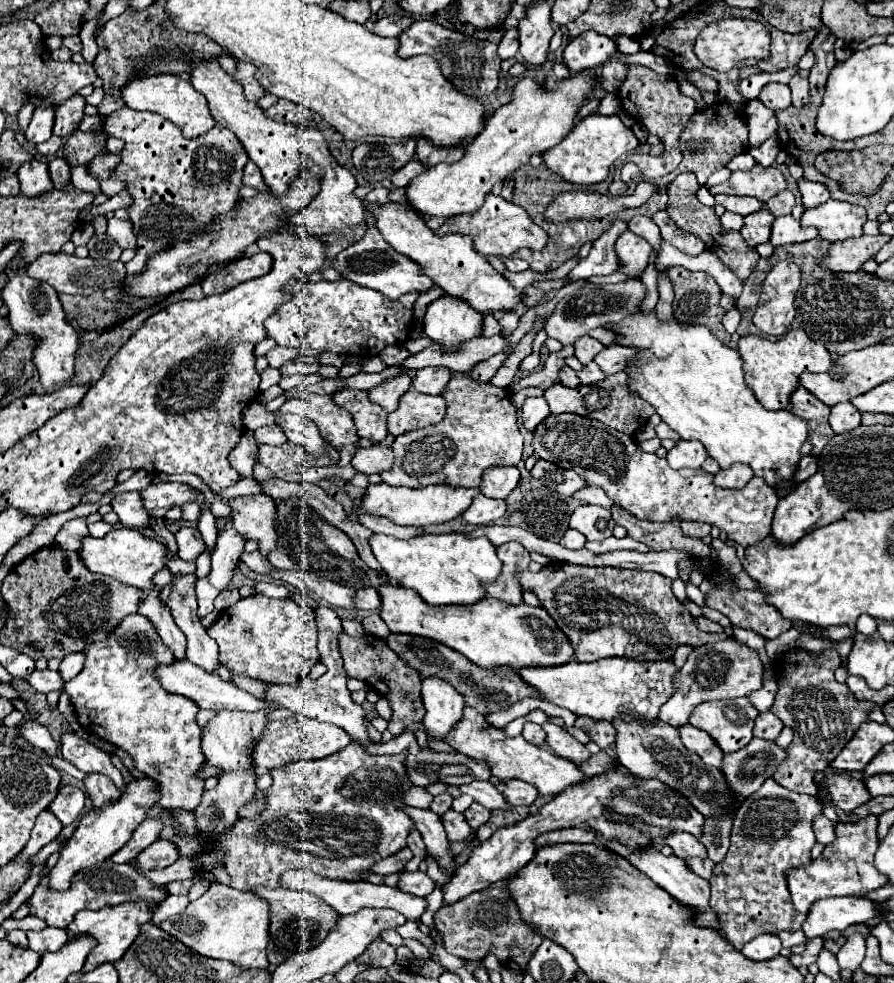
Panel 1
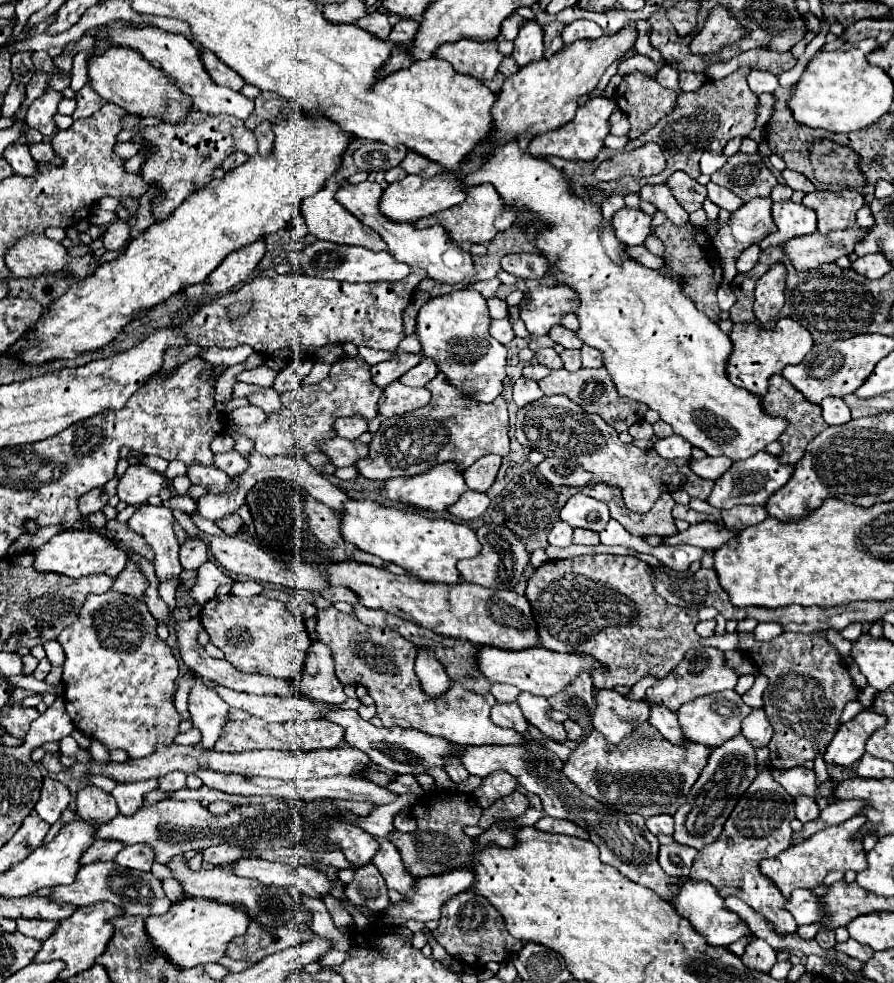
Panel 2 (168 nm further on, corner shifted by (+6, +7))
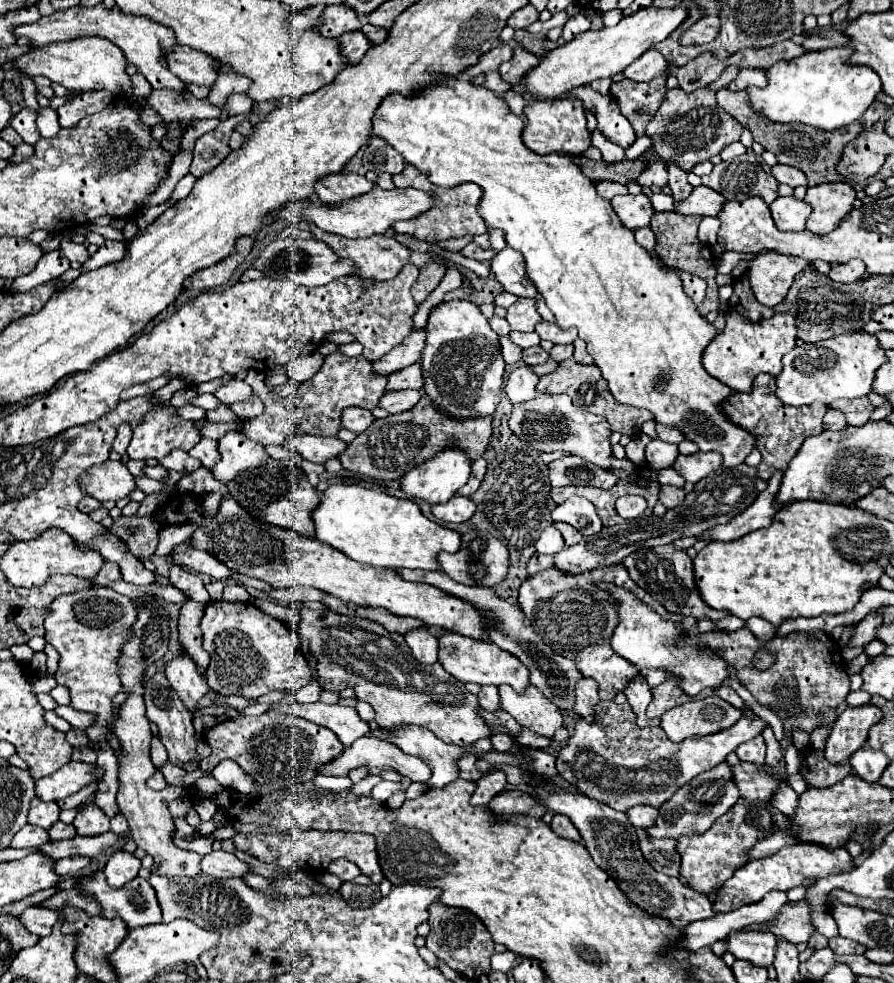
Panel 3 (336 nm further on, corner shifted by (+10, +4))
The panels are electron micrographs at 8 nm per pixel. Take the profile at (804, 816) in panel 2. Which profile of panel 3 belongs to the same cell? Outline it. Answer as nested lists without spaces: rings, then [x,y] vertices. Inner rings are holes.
[[[785,784],[785,786],[779,786],[779,788],[773,792],[771,804],[773,804],[779,812],[783,812],[783,814],[793,814],[795,808],[797,808],[797,800],[799,800],[799,794]]]

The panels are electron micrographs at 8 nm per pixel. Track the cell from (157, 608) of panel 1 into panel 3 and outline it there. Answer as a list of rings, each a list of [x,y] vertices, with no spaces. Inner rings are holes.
[[[105,562],[105,566],[101,568],[101,574],[97,574],[95,580],[97,580],[97,584],[107,586],[107,584],[111,584],[111,582],[115,582],[115,580],[121,580],[121,570],[119,570],[119,566],[113,564],[113,562]]]

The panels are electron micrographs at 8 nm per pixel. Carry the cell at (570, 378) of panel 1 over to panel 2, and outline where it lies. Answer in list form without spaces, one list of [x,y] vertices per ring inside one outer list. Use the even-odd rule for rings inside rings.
[[[539,349],[535,355],[537,355],[537,361],[549,369],[563,369],[561,357],[555,353],[555,349]]]

